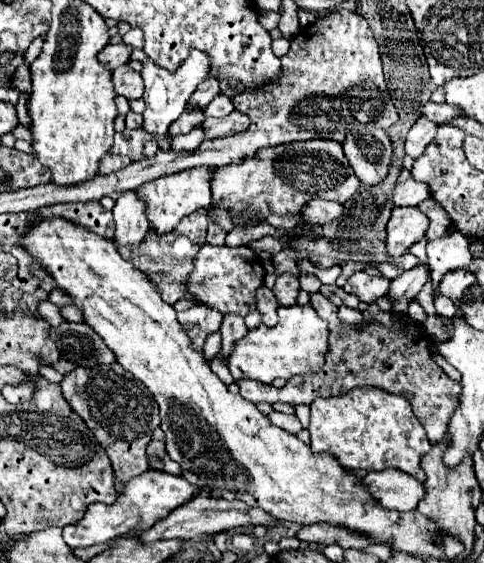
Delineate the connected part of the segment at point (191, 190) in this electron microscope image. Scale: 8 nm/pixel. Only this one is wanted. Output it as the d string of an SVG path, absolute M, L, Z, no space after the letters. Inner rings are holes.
M194 167L190 171L180 171L178 175L164 175L156 181L150 181L150 183L144 183L142 187L138 187L136 193L146 205L146 219L150 223L150 229L158 235L170 233L182 217L186 217L198 209L208 209L212 203L210 175L212 175L210 167Z

